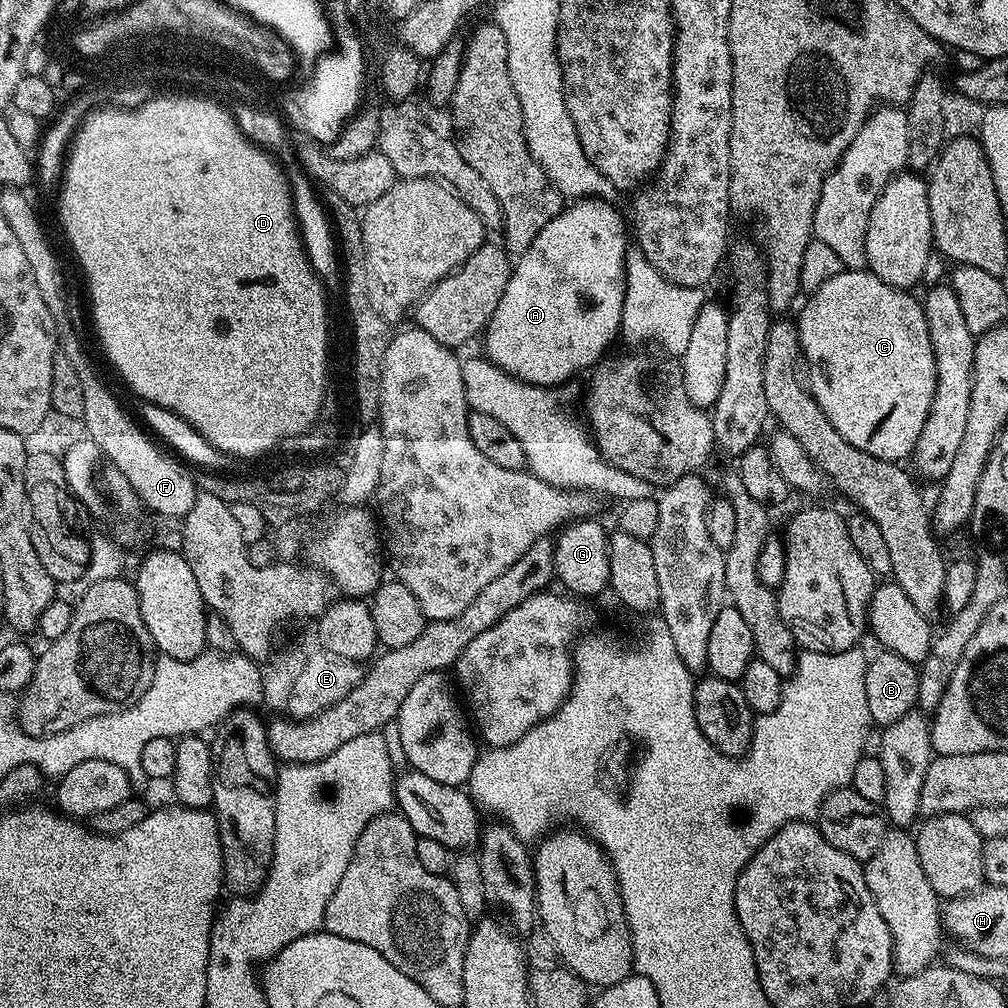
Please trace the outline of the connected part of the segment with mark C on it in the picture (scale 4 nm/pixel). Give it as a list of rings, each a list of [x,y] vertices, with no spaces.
[[[845,270],[834,274],[834,278],[830,278],[827,282],[822,282],[822,286],[818,286],[818,290],[814,290],[805,299],[808,301],[805,302],[804,309],[796,320],[802,360],[806,365],[806,387],[818,402],[822,414],[826,414],[830,426],[834,426],[834,430],[838,430],[838,434],[842,434],[842,438],[846,438],[850,446],[858,446],[858,450],[866,454],[874,454],[874,458],[897,462],[907,461],[911,457],[914,446],[918,442],[918,434],[922,434],[922,426],[926,426],[926,418],[930,414],[936,389],[936,363],[934,350],[930,346],[930,330],[926,326],[924,305],[917,297],[915,300],[912,295],[911,291],[884,284],[882,278],[867,270]]]

